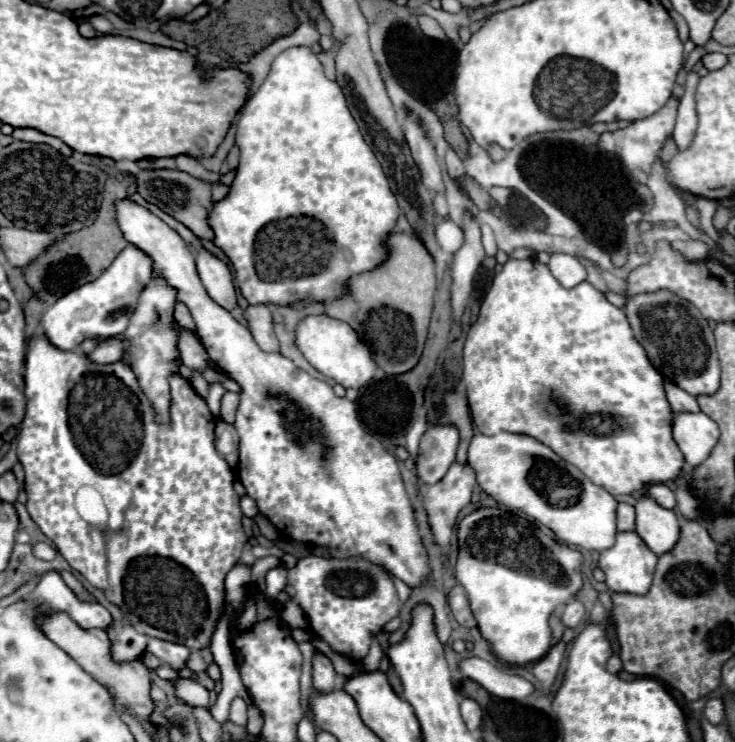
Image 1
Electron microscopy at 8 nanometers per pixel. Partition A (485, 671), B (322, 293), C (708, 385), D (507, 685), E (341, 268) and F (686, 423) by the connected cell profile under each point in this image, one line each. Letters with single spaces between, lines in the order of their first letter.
A D
B E
C
F

